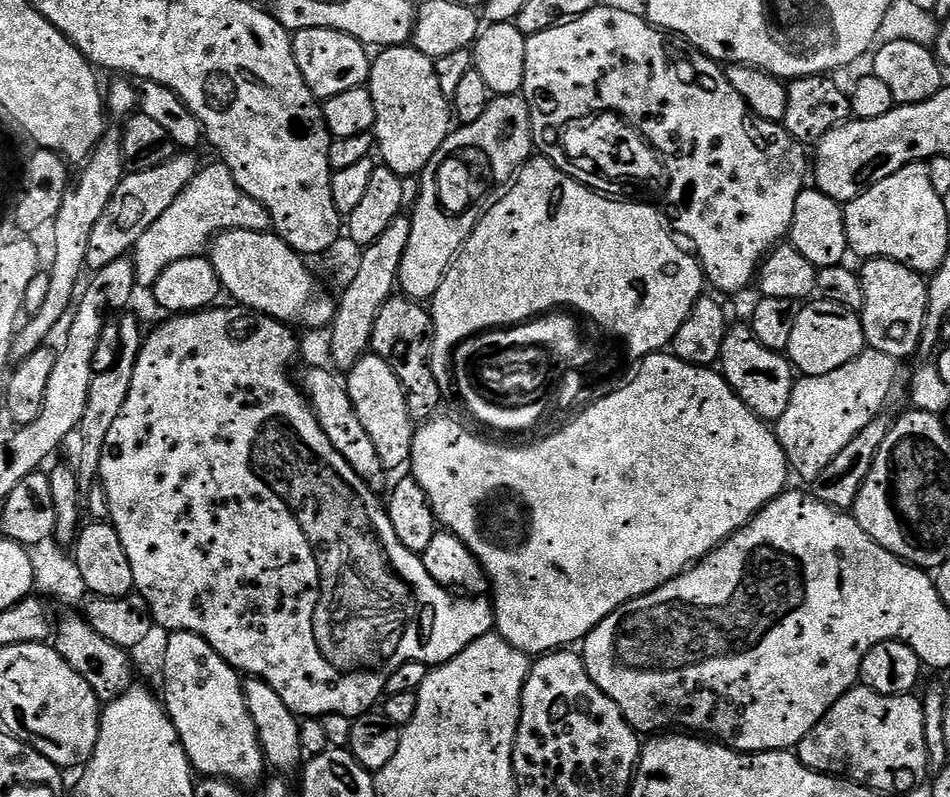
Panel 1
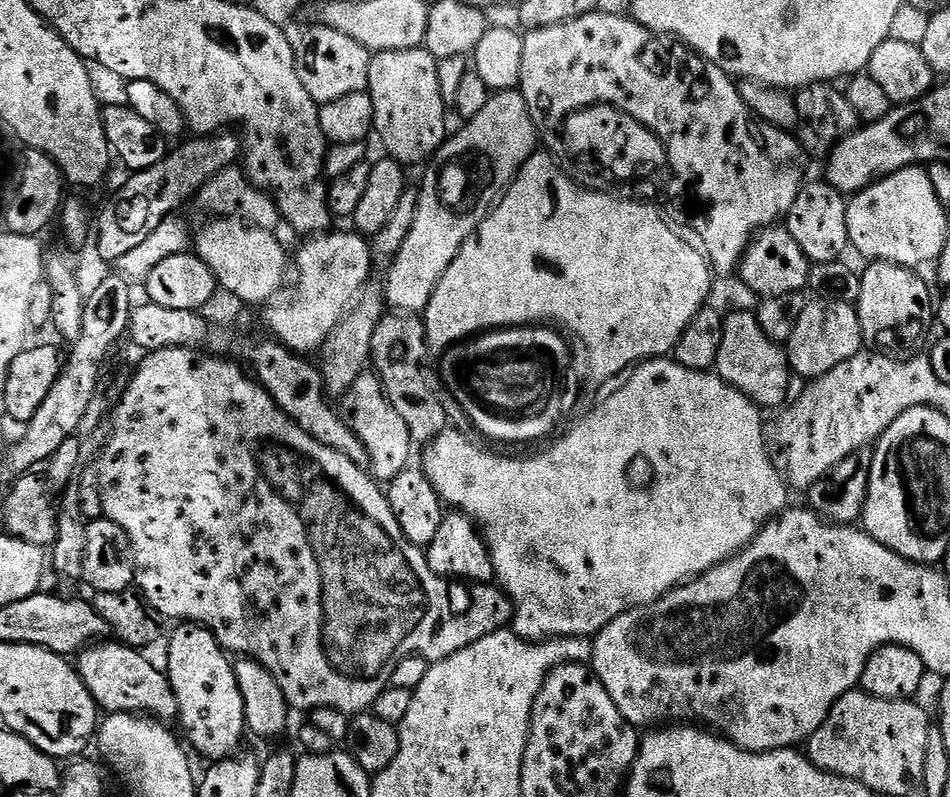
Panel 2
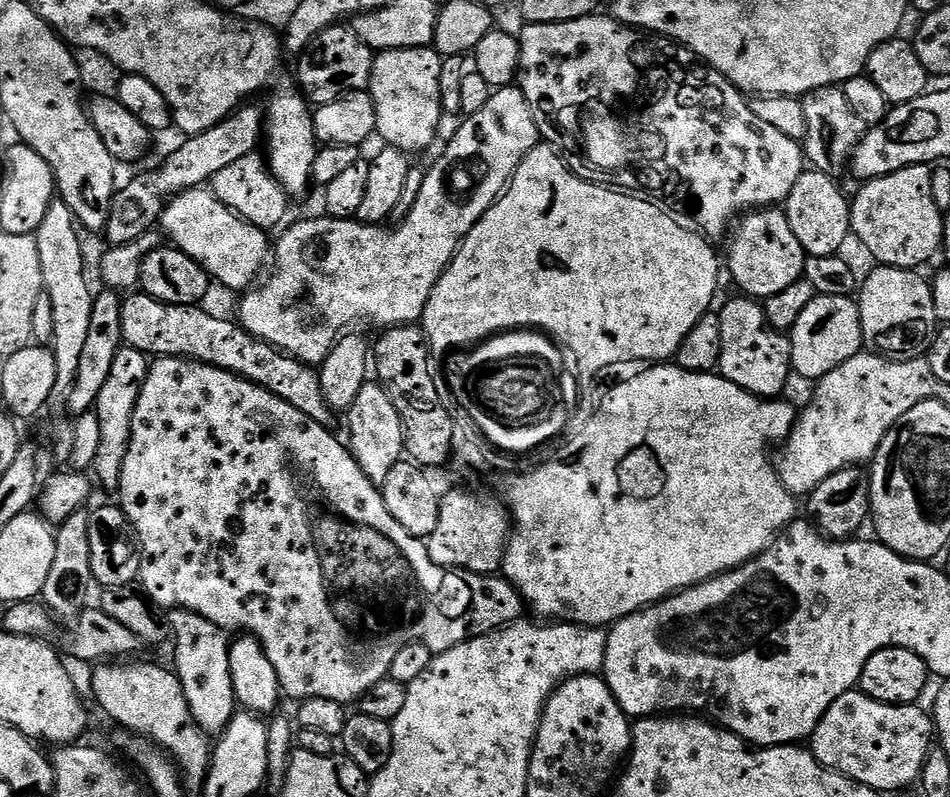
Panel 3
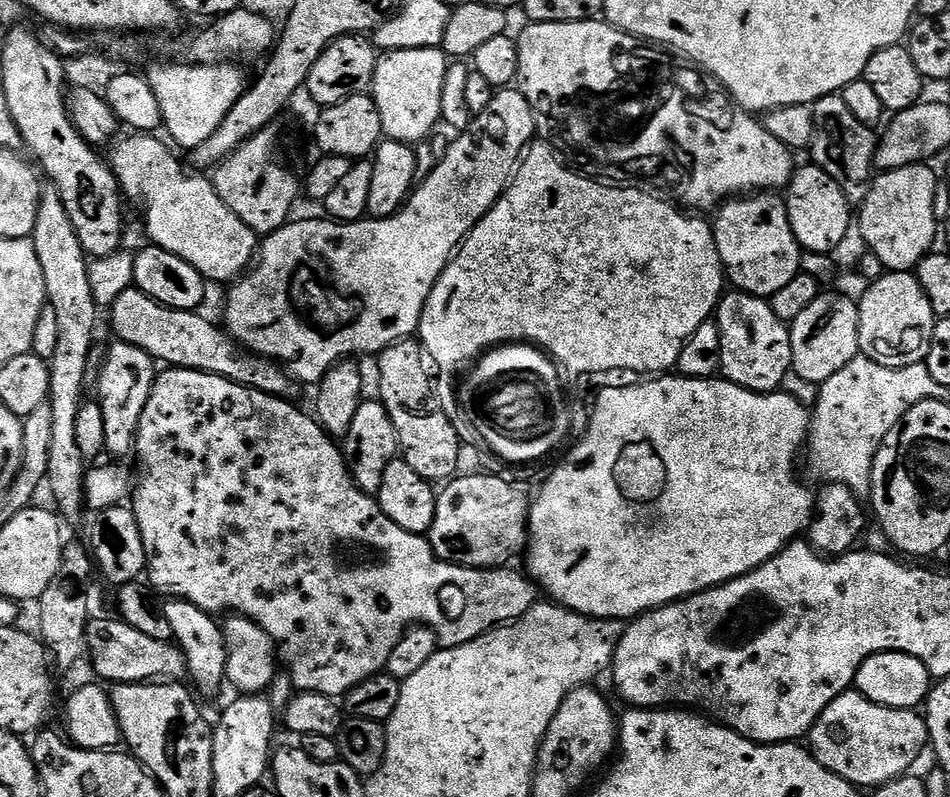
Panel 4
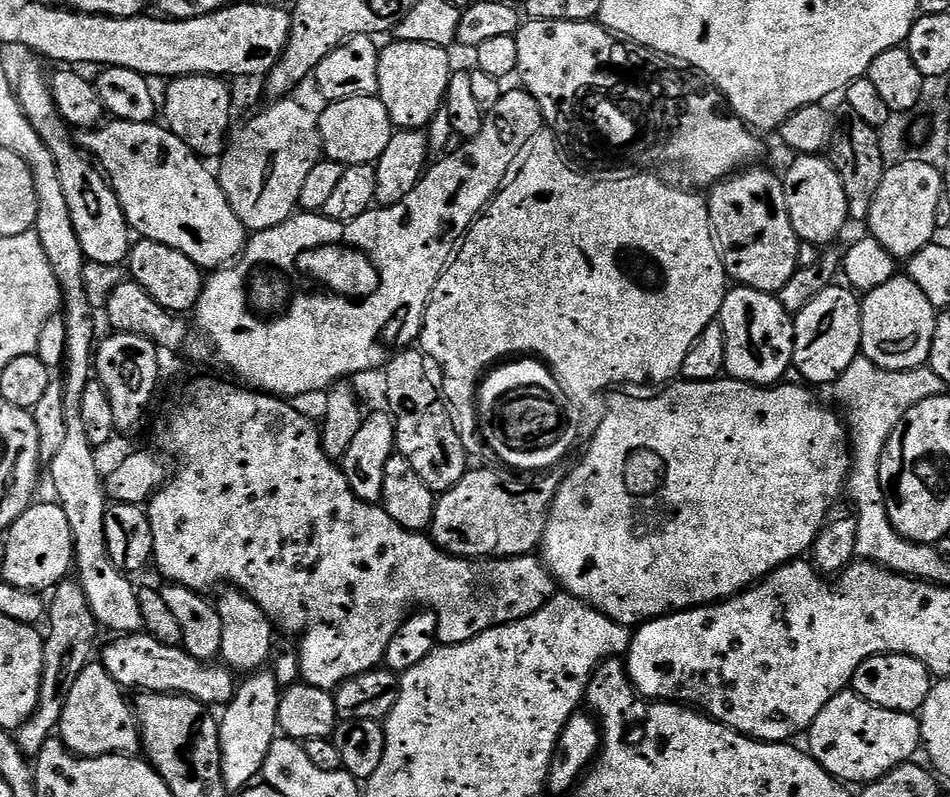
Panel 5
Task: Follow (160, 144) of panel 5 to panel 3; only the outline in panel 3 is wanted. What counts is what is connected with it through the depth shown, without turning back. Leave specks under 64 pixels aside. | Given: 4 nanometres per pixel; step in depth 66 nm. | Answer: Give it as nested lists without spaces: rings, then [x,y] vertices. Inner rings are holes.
[[[207,187],[191,188],[181,196],[172,197],[158,224],[161,229],[164,227],[163,235],[168,235],[175,247],[201,264],[215,283],[217,280],[218,283],[233,288],[237,294],[251,289],[257,283],[256,275],[263,270],[264,263],[267,260],[269,263],[269,233],[263,228],[255,228],[231,212]]]

